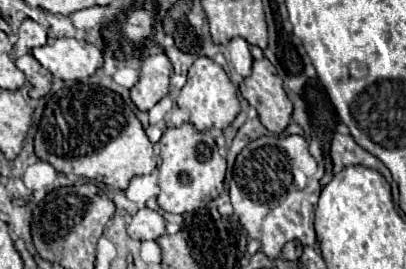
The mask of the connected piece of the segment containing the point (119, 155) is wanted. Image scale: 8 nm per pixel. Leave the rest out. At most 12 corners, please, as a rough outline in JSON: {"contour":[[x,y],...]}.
{"contour":[[118,93],[50,95],[34,149],[58,173],[124,191],[156,169]]}

